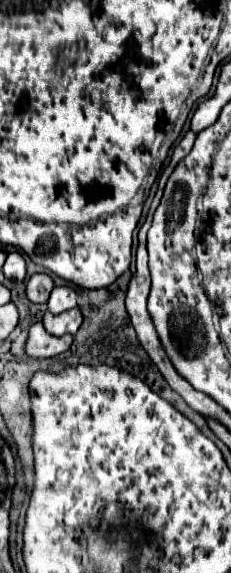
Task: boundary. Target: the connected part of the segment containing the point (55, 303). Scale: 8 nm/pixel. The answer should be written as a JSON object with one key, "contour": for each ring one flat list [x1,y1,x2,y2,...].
{"contour":[[57,286,57,288,53,288,53,292,51,292,49,300,47,300,47,308,49,308,51,314,61,314,61,312,71,310,71,308,77,306,75,298,77,298,77,294,75,294,73,288]]}

